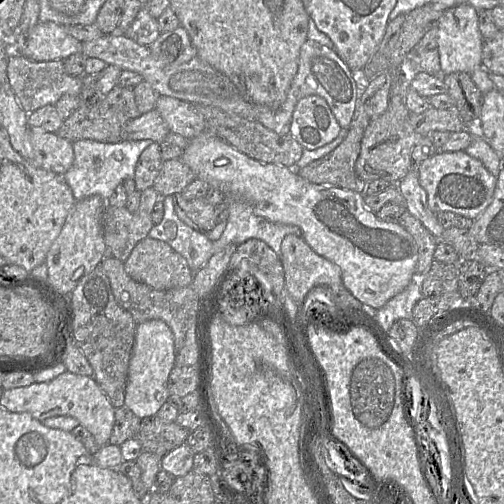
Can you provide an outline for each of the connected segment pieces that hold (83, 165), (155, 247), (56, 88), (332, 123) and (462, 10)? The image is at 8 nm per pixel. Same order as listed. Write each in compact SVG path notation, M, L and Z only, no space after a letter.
M94 140L73 142L74 162L63 177L70 186L76 201L91 195L100 195L108 200L119 184L126 179L134 179L138 159L152 143L154 143L152 140L123 140L116 144Z
M150 237L137 243L124 268L132 279L156 290L190 286L195 274L182 255L164 241Z
M9 53L7 76L11 90L27 114L46 105L55 105L64 94L79 96L83 87L81 77L74 77L65 72L62 60L37 62L18 53Z
M310 95L297 103L290 135L306 150L316 150L333 140L342 128L324 98Z
M460 4L443 12L438 26L438 52L443 75L455 72L472 74L482 66L484 39L479 29L479 11L471 5Z

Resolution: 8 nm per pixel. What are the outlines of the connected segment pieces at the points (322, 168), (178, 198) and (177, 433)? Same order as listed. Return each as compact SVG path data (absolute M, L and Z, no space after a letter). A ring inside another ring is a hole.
M354 115L342 143L328 155L299 169L298 174L314 184L362 192L367 182L357 176L355 164L360 154L364 130L363 121Z
M181 193L174 196L174 210L181 221L199 232L209 232L217 224L215 207L204 199L187 200Z
M156 415L142 418L136 438L143 452L163 458L175 448L186 443L190 432L176 422L164 421Z

